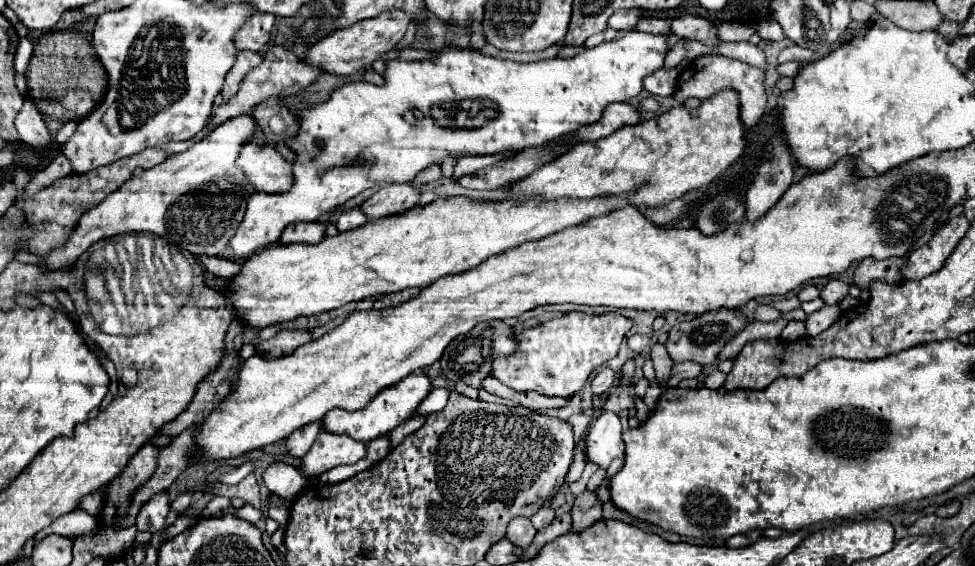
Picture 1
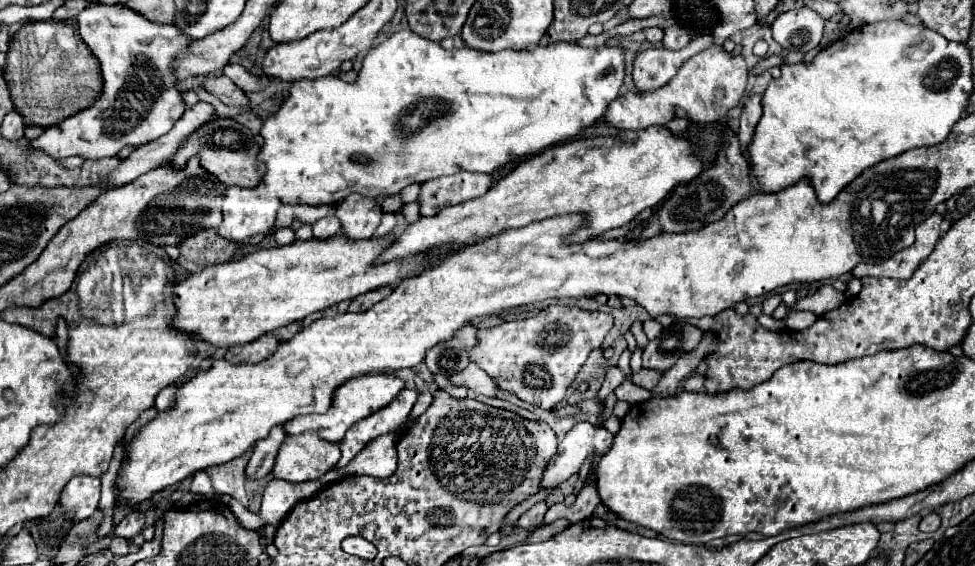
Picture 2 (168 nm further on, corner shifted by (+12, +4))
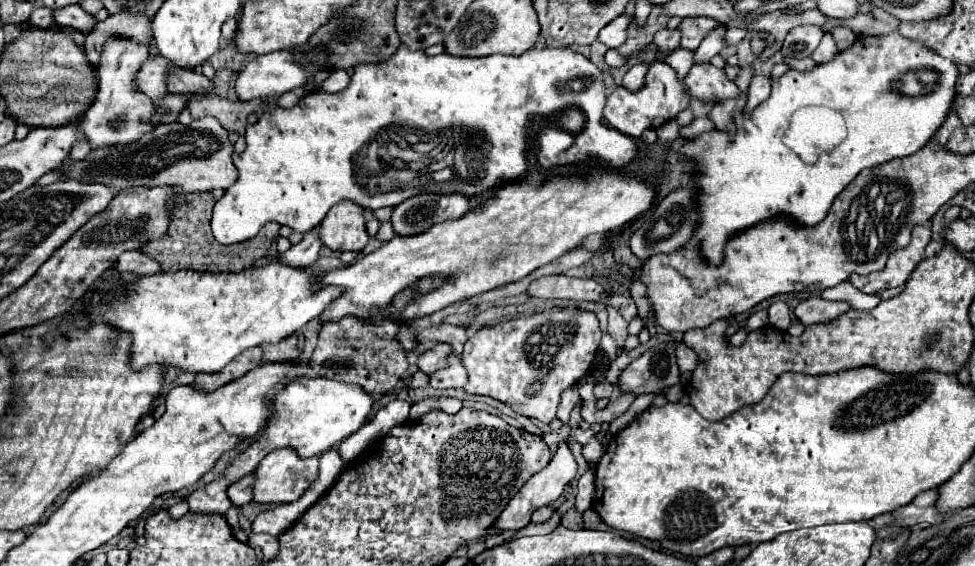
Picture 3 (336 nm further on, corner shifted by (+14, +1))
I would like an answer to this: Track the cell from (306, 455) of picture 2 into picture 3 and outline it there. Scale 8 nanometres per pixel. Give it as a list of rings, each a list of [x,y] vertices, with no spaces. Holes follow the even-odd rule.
[[[284,447],[268,453],[256,467],[256,485],[254,485],[254,501],[258,503],[288,503],[296,501],[318,477],[318,461],[320,457],[298,457],[294,449]]]

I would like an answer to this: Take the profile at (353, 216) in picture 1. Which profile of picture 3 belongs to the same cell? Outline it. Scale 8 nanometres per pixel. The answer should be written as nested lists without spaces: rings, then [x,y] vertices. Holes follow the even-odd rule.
[[[312,229],[310,233],[304,233],[304,239],[298,245],[292,245],[286,253],[278,255],[278,261],[286,261],[286,265],[292,267],[308,267],[318,259],[322,247],[322,239],[318,237],[318,233]]]

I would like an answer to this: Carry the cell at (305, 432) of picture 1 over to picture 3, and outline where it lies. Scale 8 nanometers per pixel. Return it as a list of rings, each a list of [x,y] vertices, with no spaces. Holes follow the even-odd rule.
[[[254,471],[232,483],[228,487],[228,497],[232,499],[234,505],[246,505],[252,499],[252,489],[254,489]]]

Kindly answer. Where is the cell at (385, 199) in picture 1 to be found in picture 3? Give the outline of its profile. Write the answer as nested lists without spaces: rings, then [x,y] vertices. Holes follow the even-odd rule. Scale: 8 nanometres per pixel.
[[[340,201],[334,205],[322,221],[320,239],[332,251],[360,251],[370,239],[362,213],[356,213],[348,203],[350,201]],[[358,215],[360,219],[356,219]]]

